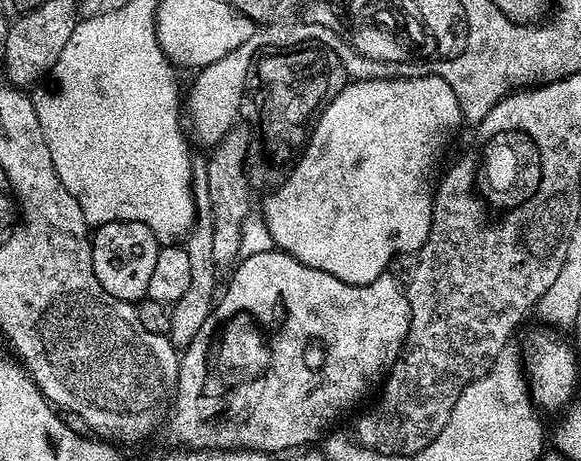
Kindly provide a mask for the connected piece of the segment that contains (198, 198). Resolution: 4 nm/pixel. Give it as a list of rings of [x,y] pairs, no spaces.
[[[199,170],[193,176],[193,191],[195,193],[195,215],[196,223],[188,233],[185,240],[185,247],[189,254],[190,280],[189,290],[181,294],[176,304],[170,305],[171,321],[167,336],[176,349],[185,350],[197,338],[197,330],[205,326],[205,318],[209,318],[215,311],[217,303],[217,265],[213,258],[213,228],[212,228],[212,207],[209,206],[209,190],[207,189],[207,173]]]

